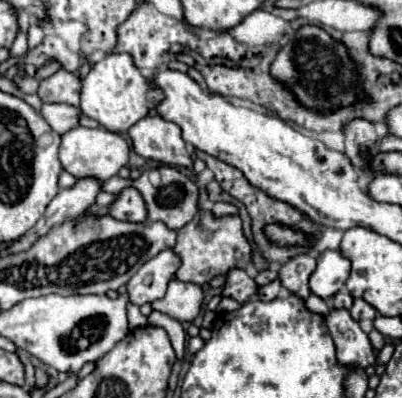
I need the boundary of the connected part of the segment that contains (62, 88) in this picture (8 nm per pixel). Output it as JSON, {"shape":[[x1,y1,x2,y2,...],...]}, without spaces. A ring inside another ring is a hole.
{"shape":[[59,70,51,78,41,80,37,94,45,102,65,102,77,106,81,98,81,78,75,72]]}

